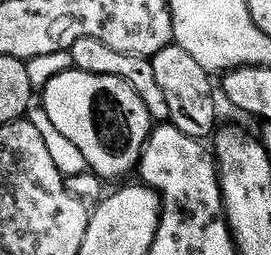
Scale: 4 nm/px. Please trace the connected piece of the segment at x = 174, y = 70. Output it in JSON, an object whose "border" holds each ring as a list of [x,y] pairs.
{"border":[[[174,42],[162,46],[162,50],[158,50],[150,57],[150,61],[154,82],[158,84],[158,89],[162,90],[162,98],[166,100],[167,123],[182,130],[182,134],[204,138],[209,131],[209,135],[217,121],[215,122],[216,100],[212,97],[214,80],[208,69],[198,66],[198,62],[194,62],[194,58],[190,58],[190,54],[186,54],[186,50],[182,50],[182,46]]]}

